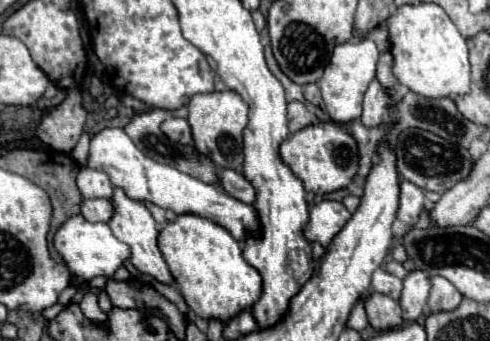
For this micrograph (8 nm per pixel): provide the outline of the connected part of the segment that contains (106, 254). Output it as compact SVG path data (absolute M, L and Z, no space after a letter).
M82 215L70 217L70 221L66 221L66 225L62 225L62 229L58 229L58 233L54 235L54 247L68 263L70 273L74 277L80 277L86 281L90 281L98 275L112 277L116 273L116 269L124 261L130 259L130 247L126 243L118 241L106 223L90 223Z

